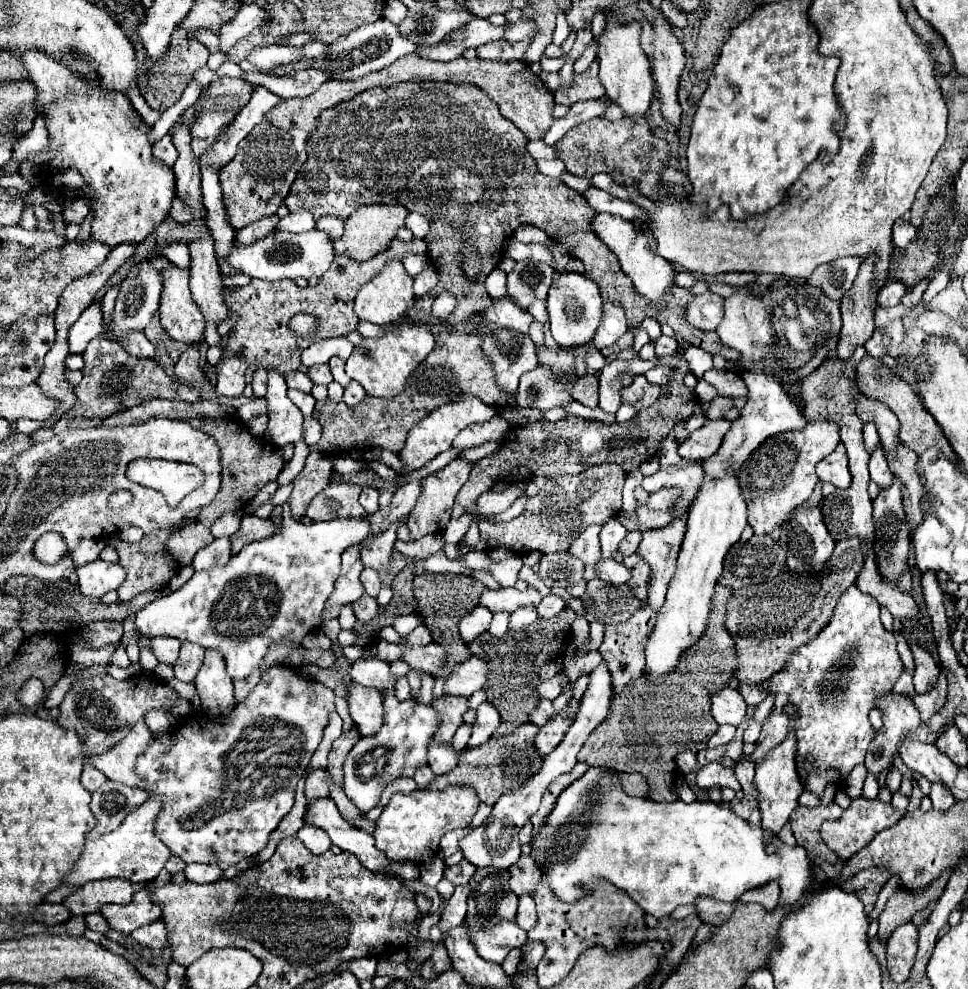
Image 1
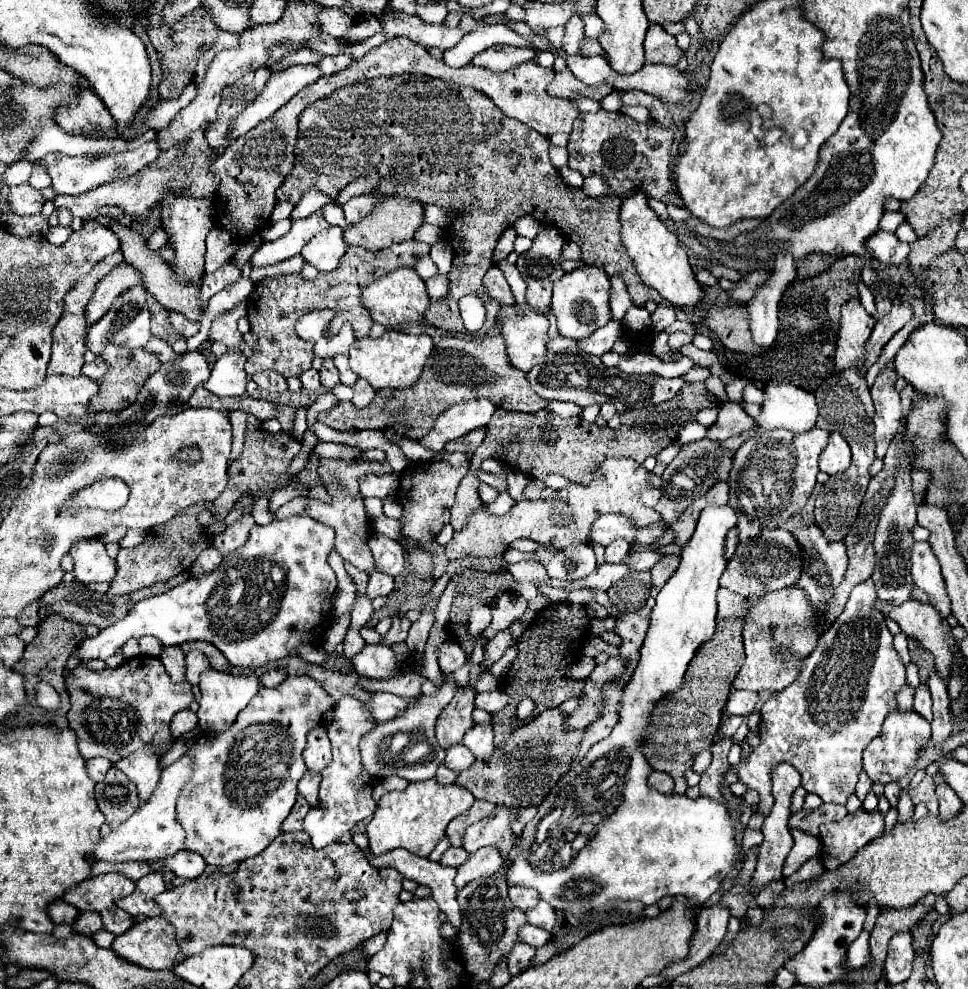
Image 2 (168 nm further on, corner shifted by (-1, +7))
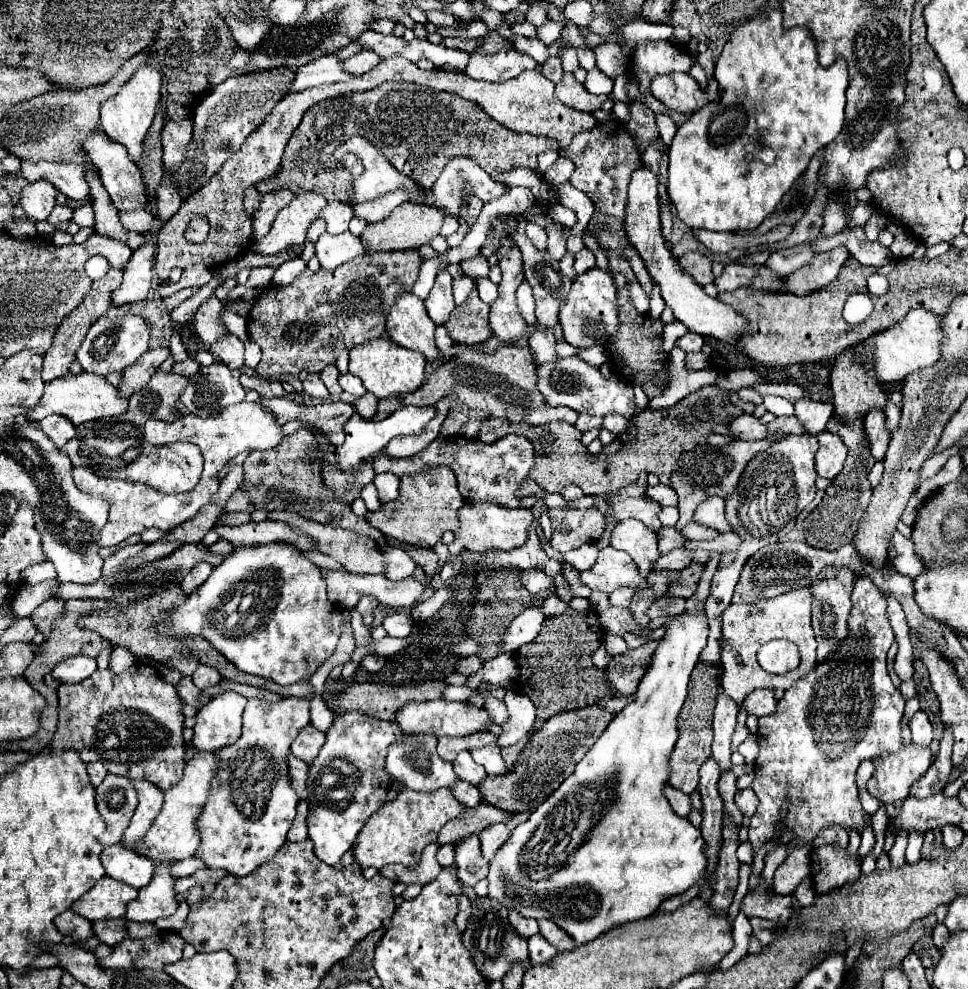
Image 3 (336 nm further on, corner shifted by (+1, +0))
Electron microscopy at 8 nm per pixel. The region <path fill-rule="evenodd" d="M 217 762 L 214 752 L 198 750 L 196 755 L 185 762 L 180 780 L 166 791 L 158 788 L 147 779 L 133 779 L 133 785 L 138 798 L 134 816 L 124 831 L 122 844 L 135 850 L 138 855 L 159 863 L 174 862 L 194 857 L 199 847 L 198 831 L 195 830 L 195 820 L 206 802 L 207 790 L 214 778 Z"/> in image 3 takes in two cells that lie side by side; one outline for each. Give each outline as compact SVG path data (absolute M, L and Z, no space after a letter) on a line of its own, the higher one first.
M198 750L196 755L185 762L180 780L166 791L163 791L163 805L154 822L146 831L144 839L135 848L138 855L159 863L174 862L194 857L199 847L198 831L195 830L195 820L206 802L207 790L214 778L217 762L214 752Z
M133 779L131 784L137 793L138 803L134 816L124 831L122 844L135 850L161 811L164 795L162 789L147 779Z

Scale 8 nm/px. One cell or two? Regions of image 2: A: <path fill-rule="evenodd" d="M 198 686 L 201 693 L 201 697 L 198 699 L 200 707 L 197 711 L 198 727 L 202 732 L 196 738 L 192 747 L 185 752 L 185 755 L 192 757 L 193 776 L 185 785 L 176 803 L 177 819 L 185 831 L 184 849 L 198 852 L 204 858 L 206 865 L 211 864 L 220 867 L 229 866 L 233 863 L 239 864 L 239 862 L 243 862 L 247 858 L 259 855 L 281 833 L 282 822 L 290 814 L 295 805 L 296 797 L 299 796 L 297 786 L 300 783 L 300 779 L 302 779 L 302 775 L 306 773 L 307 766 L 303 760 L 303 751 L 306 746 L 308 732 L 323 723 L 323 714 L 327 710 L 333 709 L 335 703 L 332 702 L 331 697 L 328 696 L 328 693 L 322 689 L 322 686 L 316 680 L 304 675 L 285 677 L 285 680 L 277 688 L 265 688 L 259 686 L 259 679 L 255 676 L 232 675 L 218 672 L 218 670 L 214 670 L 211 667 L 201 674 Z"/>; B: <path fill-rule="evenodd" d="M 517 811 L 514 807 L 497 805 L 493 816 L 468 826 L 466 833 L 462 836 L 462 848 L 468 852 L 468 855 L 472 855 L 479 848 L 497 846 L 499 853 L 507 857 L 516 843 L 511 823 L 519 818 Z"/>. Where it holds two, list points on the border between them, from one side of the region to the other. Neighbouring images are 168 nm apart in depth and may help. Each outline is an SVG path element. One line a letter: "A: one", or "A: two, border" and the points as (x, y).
A: two, border (260, 686), (227, 729), (219, 732), (202, 732)
B: one

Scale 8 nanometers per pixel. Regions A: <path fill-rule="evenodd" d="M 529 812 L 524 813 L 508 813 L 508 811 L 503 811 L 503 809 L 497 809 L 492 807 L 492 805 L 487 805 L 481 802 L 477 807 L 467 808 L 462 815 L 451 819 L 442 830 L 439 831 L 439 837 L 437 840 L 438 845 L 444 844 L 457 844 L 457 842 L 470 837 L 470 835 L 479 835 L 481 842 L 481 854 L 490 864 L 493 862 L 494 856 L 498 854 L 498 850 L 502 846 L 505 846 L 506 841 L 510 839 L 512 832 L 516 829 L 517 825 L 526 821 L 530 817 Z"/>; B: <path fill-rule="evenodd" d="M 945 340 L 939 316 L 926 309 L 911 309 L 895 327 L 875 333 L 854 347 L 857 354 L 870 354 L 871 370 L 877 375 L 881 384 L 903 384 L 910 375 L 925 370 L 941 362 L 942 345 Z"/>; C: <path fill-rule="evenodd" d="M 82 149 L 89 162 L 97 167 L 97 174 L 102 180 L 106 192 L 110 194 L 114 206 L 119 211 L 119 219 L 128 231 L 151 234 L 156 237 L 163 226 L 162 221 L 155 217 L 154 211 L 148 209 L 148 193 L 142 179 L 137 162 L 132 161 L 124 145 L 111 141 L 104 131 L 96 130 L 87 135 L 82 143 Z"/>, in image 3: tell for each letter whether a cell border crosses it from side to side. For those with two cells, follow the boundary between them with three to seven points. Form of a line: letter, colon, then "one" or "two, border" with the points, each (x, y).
A: two, border (513, 815), (507, 820), (490, 824), (478, 834)
B: one
C: two, border (147, 208), (134, 208), (119, 212)

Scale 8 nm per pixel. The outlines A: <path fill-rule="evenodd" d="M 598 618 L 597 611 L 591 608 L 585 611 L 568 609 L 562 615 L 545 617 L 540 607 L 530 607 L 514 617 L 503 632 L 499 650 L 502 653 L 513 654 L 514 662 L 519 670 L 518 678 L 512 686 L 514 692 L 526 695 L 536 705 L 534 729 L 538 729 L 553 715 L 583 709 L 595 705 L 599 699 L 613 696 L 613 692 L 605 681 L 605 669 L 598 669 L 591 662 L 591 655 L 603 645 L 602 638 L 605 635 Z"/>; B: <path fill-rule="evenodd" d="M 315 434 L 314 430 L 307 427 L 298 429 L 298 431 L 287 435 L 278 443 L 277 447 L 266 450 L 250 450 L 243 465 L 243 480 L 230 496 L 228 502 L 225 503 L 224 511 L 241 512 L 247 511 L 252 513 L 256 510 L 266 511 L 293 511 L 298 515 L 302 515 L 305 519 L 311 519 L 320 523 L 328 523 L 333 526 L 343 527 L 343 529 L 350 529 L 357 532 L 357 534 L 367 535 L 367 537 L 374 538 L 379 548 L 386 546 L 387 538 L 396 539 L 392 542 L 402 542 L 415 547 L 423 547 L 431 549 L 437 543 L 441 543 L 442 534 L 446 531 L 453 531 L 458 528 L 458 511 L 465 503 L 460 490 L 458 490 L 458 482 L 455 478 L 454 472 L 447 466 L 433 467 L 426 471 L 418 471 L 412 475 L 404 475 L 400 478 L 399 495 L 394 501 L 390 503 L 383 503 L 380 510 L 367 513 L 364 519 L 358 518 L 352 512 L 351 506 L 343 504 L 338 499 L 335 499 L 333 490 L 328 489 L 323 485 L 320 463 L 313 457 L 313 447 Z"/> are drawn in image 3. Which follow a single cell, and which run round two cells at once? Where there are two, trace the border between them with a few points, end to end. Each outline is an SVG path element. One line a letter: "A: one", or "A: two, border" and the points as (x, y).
A: two, border (545, 617), (535, 637), (530, 642), (522, 644), (512, 653)
B: two, border (366, 518), (369, 524), (387, 537)

